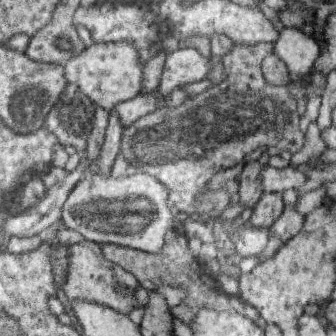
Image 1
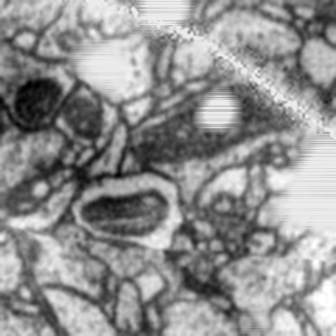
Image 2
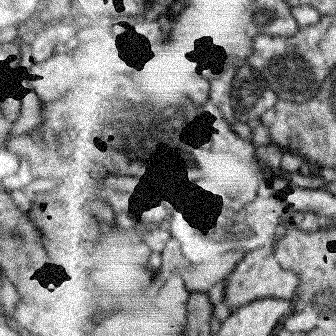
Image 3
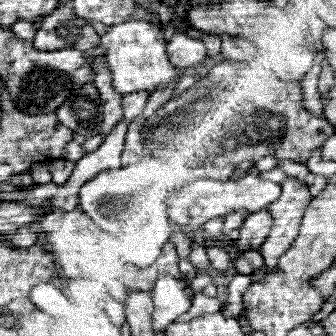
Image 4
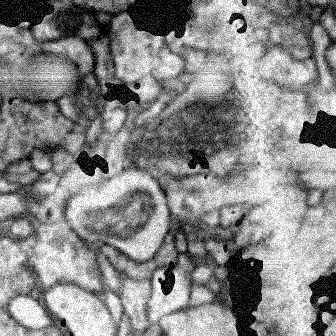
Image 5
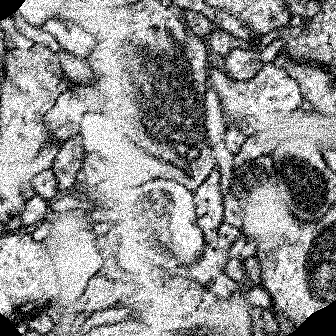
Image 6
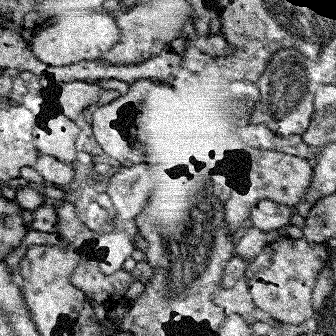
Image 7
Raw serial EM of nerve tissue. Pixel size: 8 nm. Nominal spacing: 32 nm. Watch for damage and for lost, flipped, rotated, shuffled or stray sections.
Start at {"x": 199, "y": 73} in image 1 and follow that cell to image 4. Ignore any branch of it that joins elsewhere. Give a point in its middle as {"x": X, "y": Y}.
{"x": 183, "y": 52}

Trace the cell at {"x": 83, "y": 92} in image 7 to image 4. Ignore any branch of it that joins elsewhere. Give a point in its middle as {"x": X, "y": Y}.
{"x": 137, "y": 313}

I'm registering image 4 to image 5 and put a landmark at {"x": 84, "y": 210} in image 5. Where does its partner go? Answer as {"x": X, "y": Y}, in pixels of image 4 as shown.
{"x": 103, "y": 197}

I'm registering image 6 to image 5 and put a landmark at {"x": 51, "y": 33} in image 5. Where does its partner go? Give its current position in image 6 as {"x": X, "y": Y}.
{"x": 331, "y": 158}

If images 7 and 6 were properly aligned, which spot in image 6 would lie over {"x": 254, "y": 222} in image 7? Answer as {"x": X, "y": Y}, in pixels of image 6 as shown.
{"x": 229, "y": 62}

